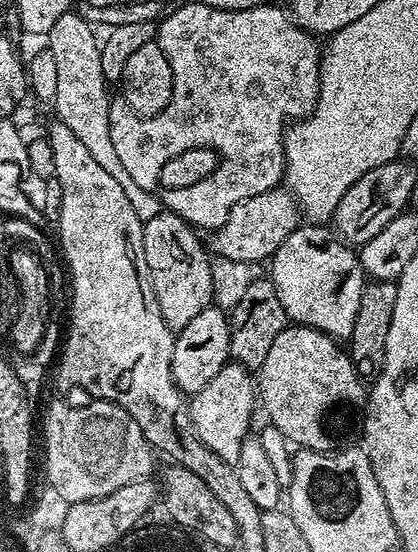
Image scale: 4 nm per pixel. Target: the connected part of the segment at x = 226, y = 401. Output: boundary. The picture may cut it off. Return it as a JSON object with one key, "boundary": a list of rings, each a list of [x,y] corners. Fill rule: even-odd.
{"boundary":[[[234,363],[221,367],[221,371],[209,379],[207,386],[190,394],[189,408],[191,426],[197,439],[201,439],[201,443],[205,443],[213,455],[235,466],[237,454],[241,452],[241,443],[249,436],[250,429],[247,428],[251,425],[251,412],[257,409],[257,385],[252,370]]]}

